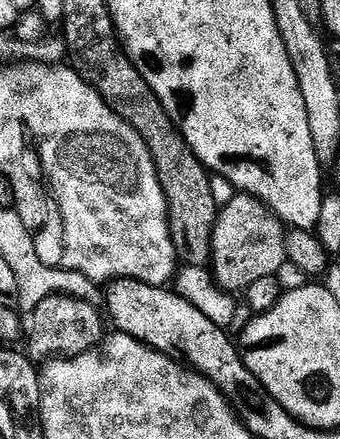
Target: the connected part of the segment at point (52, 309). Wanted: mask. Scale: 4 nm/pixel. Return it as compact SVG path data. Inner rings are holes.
M62 293L60 295L48 295L46 299L40 300L40 302L38 302L34 307L37 307L37 308L35 308L33 311L33 324L31 324L30 327L28 324L28 327L27 327L27 335L29 331L29 355L30 355L30 356L28 355L28 358L30 360L38 361L37 359L45 359L44 361L54 361L56 359L72 359L74 356L83 355L88 351L92 351L94 347L100 347L103 340L106 338L106 335L107 335L107 330L105 331L106 320L103 318L103 315L102 315L103 320L101 320L100 313L97 312L96 309L93 308L92 305L89 304L87 300L76 299L76 297L73 296L73 293Z

